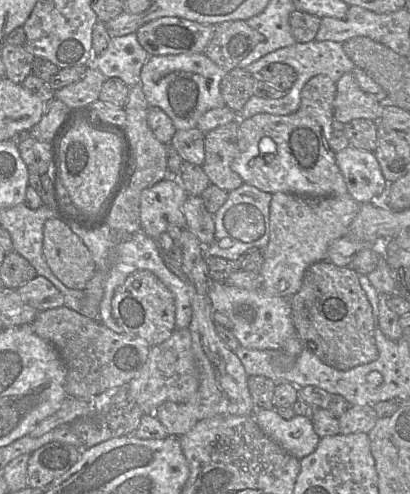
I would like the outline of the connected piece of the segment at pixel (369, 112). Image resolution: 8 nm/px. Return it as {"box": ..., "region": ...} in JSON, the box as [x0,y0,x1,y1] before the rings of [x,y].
{"box":[333,72,382,124],"region":[[[351,72],[336,82],[333,103],[334,120],[347,124],[354,119],[380,120],[382,104],[373,94],[364,92]]]}

